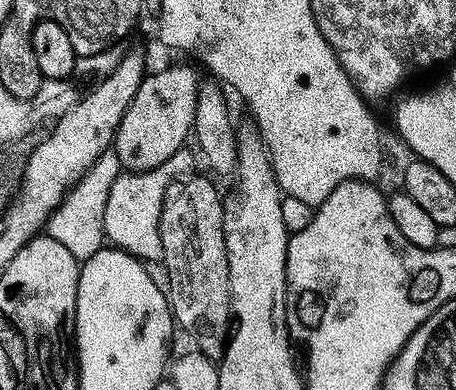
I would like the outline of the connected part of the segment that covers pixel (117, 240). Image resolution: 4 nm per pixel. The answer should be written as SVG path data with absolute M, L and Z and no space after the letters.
M184 146L169 158L161 166L144 172L124 171L113 182L109 190L108 202L105 205L104 234L114 247L120 248L122 252L128 252L141 261L162 261L161 236L159 234L159 219L161 218L161 206L165 198L165 190L175 180L184 174L190 173L197 156L190 147Z

